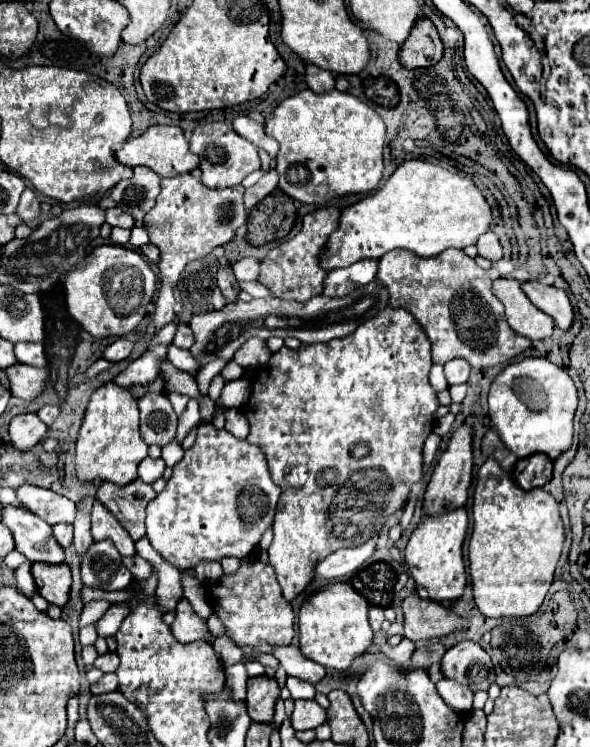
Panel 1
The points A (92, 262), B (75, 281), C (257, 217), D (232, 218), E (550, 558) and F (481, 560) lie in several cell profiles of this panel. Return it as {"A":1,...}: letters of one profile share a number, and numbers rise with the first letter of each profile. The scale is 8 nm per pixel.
{"A":1,"B":1,"C":2,"D":3,"E":4,"F":4}

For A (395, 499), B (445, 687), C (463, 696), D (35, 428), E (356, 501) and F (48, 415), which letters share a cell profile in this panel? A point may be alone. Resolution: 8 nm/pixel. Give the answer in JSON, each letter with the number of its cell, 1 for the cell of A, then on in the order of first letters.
{"A":1,"B":2,"C":2,"D":3,"E":1,"F":4}

